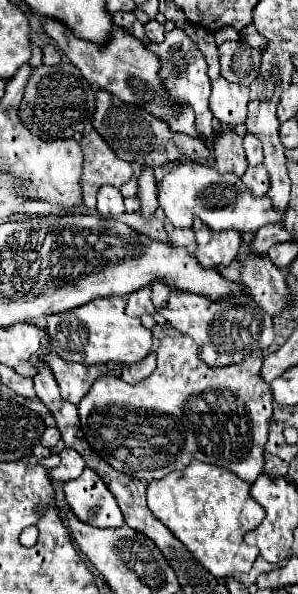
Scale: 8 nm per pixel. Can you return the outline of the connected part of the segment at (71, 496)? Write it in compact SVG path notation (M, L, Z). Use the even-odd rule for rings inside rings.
M84 468L80 478L68 480L68 484L64 484L64 494L68 506L86 524L100 528L118 528L124 524L112 492L94 470Z

